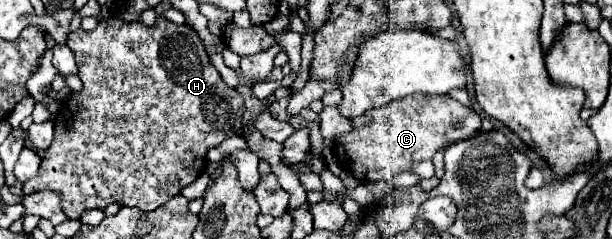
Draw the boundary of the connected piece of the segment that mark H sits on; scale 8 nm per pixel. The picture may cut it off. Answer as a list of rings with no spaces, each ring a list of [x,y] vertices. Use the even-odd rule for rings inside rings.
[[[110,17],[108,21],[100,21],[98,27],[94,31],[82,31],[78,29],[76,33],[68,35],[66,45],[74,51],[76,55],[76,65],[78,65],[78,77],[82,79],[82,89],[78,93],[72,93],[64,103],[62,109],[54,119],[54,141],[52,145],[46,149],[42,163],[40,163],[40,171],[34,179],[26,181],[22,185],[22,191],[26,193],[26,185],[28,191],[30,187],[36,189],[48,189],[52,193],[58,193],[60,199],[60,207],[64,207],[64,215],[68,219],[78,219],[82,211],[88,209],[104,209],[110,203],[120,203],[120,205],[128,205],[128,207],[136,207],[140,211],[154,211],[158,207],[162,207],[168,199],[176,197],[186,185],[194,183],[198,179],[198,175],[204,171],[206,167],[206,153],[212,147],[218,147],[226,137],[232,137],[240,127],[242,127],[242,113],[244,113],[244,101],[242,95],[228,87],[220,75],[216,73],[216,69],[210,65],[210,59],[204,51],[204,45],[198,37],[198,33],[188,27],[188,25],[174,25],[172,21],[158,17],[154,27],[146,27],[144,23],[126,23],[120,19]]]

